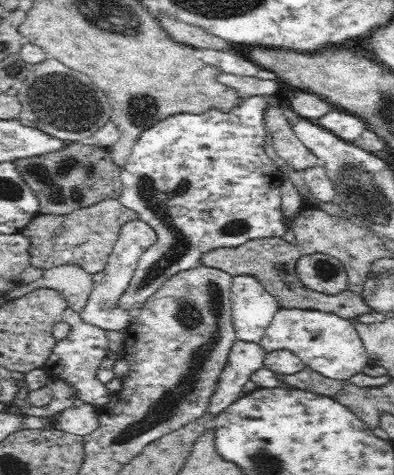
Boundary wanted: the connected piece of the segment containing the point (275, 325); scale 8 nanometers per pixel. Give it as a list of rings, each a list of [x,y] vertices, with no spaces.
[[[279,308],[259,343],[268,353],[280,349],[292,351],[309,370],[336,381],[349,381],[354,374],[362,373],[370,361],[353,320],[310,308]]]

